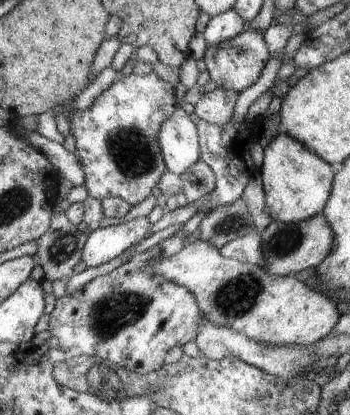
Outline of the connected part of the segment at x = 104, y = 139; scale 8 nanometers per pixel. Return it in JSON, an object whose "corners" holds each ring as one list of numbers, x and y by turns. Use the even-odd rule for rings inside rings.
{"corners":[[138,60,135,71,129,76,119,76,107,90,95,98,95,102,87,110,75,110,68,114,71,133,77,141,74,154,81,162,85,174,85,188,91,198,102,202,108,197,119,197,134,206,151,195,161,176,168,172,159,150,157,132,161,124,175,112,177,104,172,84,161,80,151,63]]}

